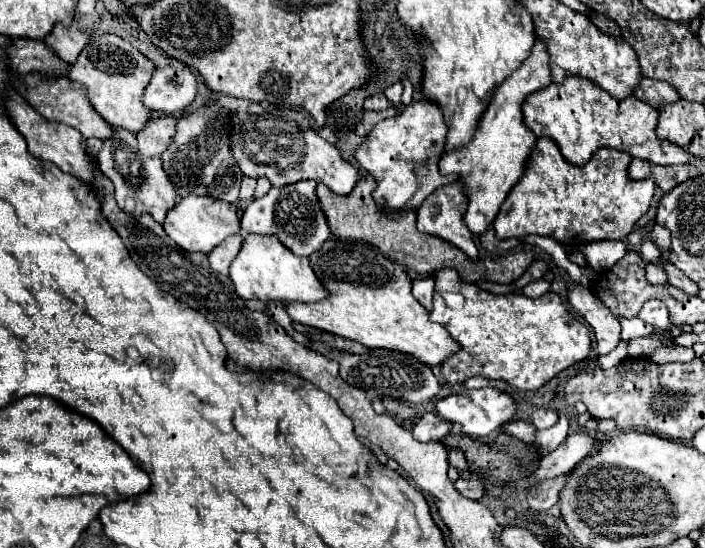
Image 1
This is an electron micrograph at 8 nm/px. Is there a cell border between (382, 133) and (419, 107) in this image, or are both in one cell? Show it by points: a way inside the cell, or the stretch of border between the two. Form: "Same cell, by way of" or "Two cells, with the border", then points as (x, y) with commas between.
Same cell, by way of (400, 127)

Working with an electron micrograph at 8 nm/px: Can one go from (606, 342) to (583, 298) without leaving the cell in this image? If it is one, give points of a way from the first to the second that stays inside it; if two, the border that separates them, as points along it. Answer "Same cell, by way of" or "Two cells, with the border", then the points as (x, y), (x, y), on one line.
Same cell, by way of (610, 343), (604, 328)

